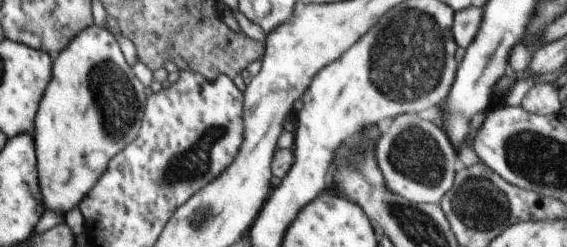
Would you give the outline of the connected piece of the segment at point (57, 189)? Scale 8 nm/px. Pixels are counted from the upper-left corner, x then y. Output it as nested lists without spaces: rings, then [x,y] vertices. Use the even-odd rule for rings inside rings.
[[[90,25],[80,31],[60,53],[53,57],[52,77],[46,85],[42,101],[38,103],[33,139],[38,157],[38,180],[42,202],[47,211],[67,212],[78,207],[94,183],[102,177],[108,161],[130,145],[140,131],[146,106],[145,86],[126,63],[118,41],[106,29]]]

